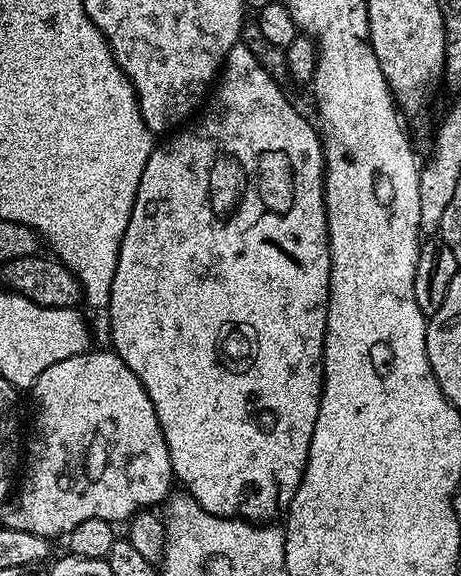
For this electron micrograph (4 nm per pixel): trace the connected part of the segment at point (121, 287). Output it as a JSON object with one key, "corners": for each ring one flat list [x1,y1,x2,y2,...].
{"corners":[[239,41,227,53,215,83,217,92,213,100,212,95,208,100,209,112,198,121,197,131,178,130,154,146,151,157,147,157,147,169,143,169,143,177,139,181,131,221,127,221,127,233,123,233,107,312,109,331,113,334,112,350,125,362,127,369,141,379,143,389,147,389,147,397,151,397,151,405,155,405,176,482,195,497,207,513,223,515,226,519,277,521,288,512,307,465,323,386,321,362,331,281,325,212,325,151,321,148,318,128,293,108,292,101,285,96,280,85,259,65,244,42]]}

